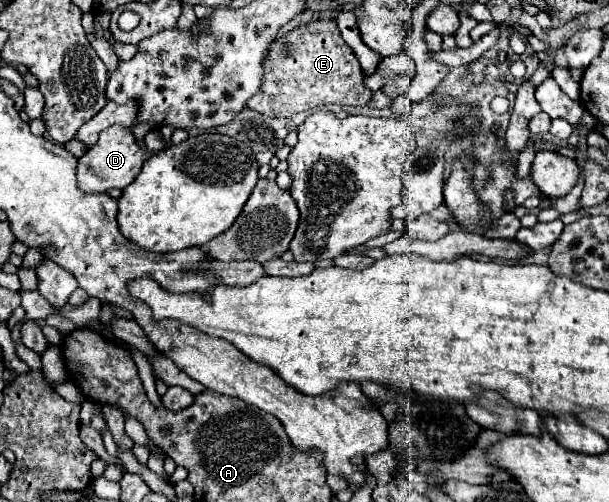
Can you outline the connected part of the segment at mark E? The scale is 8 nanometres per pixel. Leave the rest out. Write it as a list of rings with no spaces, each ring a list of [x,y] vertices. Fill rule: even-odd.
[[[317,19],[277,37],[269,45],[263,63],[263,85],[247,101],[247,105],[267,117],[293,117],[301,111],[320,109],[321,105],[365,105],[371,101],[373,91],[365,87],[361,65],[343,41],[335,19]]]

